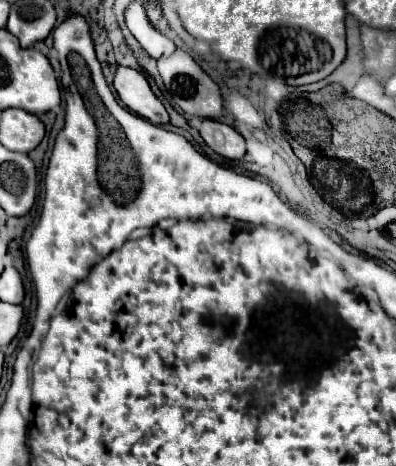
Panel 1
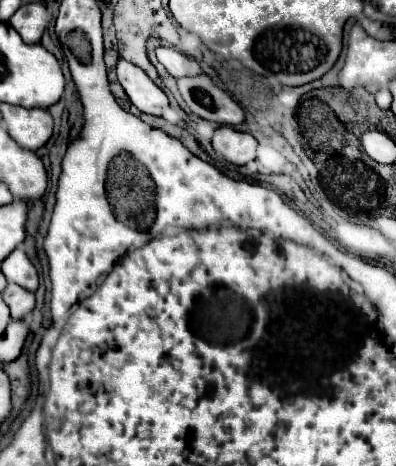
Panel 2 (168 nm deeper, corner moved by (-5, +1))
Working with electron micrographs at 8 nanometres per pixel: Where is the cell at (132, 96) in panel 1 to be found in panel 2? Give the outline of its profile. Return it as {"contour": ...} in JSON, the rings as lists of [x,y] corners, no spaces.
{"contour":[[[120,59],[116,67],[118,67],[118,81],[124,87],[132,105],[136,105],[142,113],[160,117],[162,111],[168,107],[166,93],[134,63]]]}

